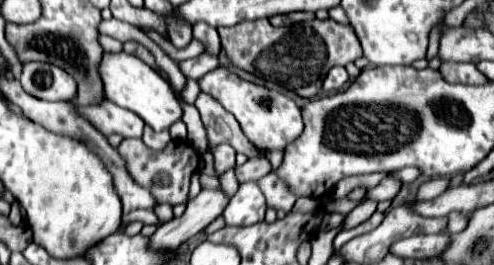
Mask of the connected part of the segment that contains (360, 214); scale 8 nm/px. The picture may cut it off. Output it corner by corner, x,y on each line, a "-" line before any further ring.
364,201
364,203
360,203
352,213
348,213
348,217
346,217
346,221
344,221
344,229
352,229
352,227
360,225
360,223
366,221
374,211
376,211
376,203
374,203
374,201

